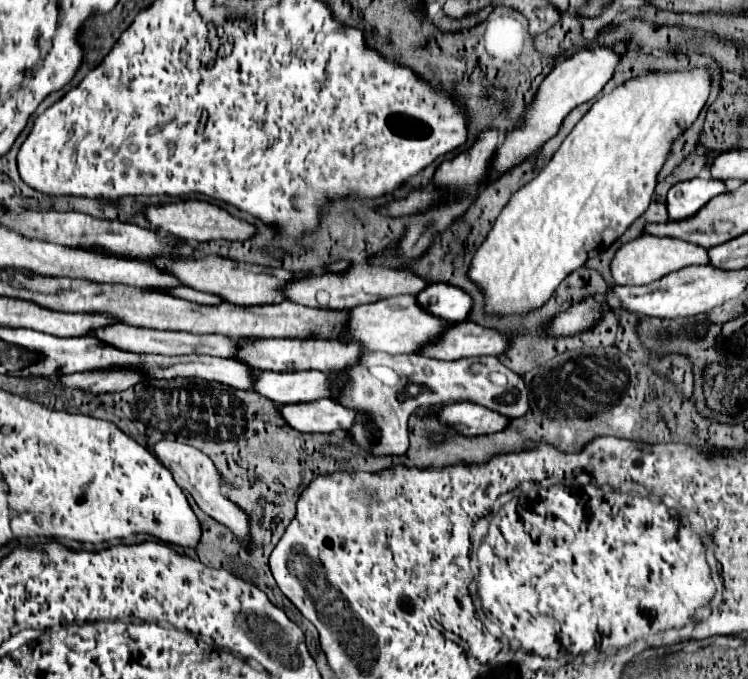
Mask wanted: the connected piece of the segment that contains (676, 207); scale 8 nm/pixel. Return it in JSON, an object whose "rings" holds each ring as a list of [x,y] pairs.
{"rings":[[[692,178],[686,182],[678,182],[668,190],[668,214],[670,220],[686,220],[694,216],[704,204],[708,204],[714,196],[726,192],[726,184],[722,180],[704,180]]]}

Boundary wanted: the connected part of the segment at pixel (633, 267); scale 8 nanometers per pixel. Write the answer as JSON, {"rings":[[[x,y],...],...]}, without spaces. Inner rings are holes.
{"rings":[[[642,236],[636,242],[630,242],[616,252],[614,264],[612,264],[612,276],[614,276],[616,284],[642,286],[642,284],[656,282],[656,280],[664,278],[666,274],[672,274],[686,266],[706,266],[706,264],[710,264],[710,256],[708,256],[708,250],[702,246],[690,244],[680,238],[668,238],[668,236],[666,238]]]}

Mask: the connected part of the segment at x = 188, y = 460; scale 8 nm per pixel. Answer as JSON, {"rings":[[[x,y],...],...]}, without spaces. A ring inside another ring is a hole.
{"rings":[[[162,440],[162,442],[156,442],[154,448],[152,448],[154,456],[172,472],[176,484],[186,490],[194,500],[196,504],[200,506],[200,510],[204,510],[208,516],[212,516],[214,520],[218,520],[220,524],[228,526],[236,538],[242,542],[242,544],[250,544],[250,538],[248,538],[248,532],[246,532],[246,512],[242,512],[236,504],[232,504],[230,500],[226,500],[220,492],[220,482],[222,478],[218,476],[212,460],[202,454],[200,450],[188,446],[188,444],[180,444],[180,442],[170,442],[170,440]]]}

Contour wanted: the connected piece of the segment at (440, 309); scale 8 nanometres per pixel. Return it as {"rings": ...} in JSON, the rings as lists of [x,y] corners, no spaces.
{"rings":[[[438,284],[438,286],[426,286],[422,292],[418,292],[416,296],[416,304],[426,310],[428,314],[446,320],[446,322],[464,322],[466,314],[472,306],[472,300],[466,292],[462,292],[456,286],[446,286],[446,284]]]}

